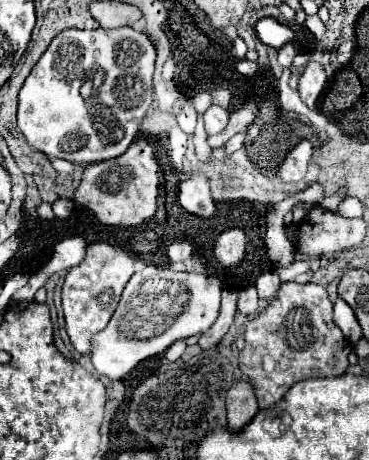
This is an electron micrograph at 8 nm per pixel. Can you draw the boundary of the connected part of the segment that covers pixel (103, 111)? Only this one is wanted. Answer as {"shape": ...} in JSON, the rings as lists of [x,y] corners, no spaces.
{"shape":[[[131,27],[95,31],[65,29],[51,41],[19,93],[19,129],[29,145],[43,151],[49,159],[59,157],[77,165],[93,165],[105,159],[115,159],[123,155],[139,135],[141,121],[153,101],[153,65],[155,47],[145,33],[139,33]]]}

